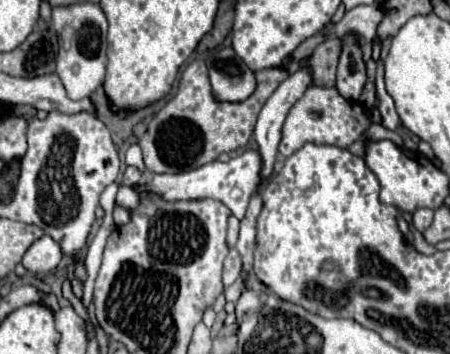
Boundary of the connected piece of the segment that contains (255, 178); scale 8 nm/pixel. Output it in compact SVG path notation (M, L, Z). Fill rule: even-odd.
M248 149L236 157L230 157L230 161L222 163L222 161L212 161L208 165L202 165L198 169L190 169L190 171L182 171L182 173L166 173L166 175L154 175L150 183L146 185L138 185L138 189L126 187L122 185L118 189L116 195L116 203L124 205L128 211L138 207L138 191L150 191L150 193L158 193L160 197L166 197L170 201L176 199L216 199L222 201L236 217L238 221L242 221L248 201L252 197L252 193L256 191L256 187L262 183L262 155L258 149Z

